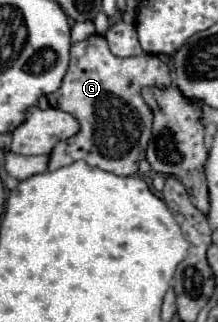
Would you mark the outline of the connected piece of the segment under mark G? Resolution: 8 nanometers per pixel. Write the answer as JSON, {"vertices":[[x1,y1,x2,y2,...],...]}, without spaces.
{"vertices":[[99,34,89,36,83,42,71,46,69,70,57,92,47,100,53,108,69,112,79,120,79,132,67,140,55,144,49,156,49,170,69,166,77,160,85,160,89,166,101,168,117,176,133,176,139,172,139,160,145,154,151,138,153,112,145,104,141,90,145,86,169,86,173,82,165,62,153,54,119,58,113,56,107,40]]}

